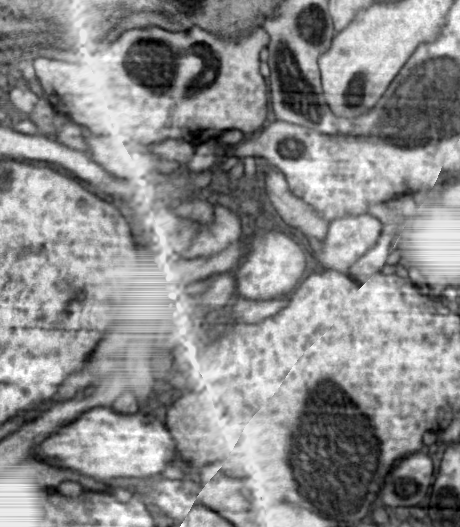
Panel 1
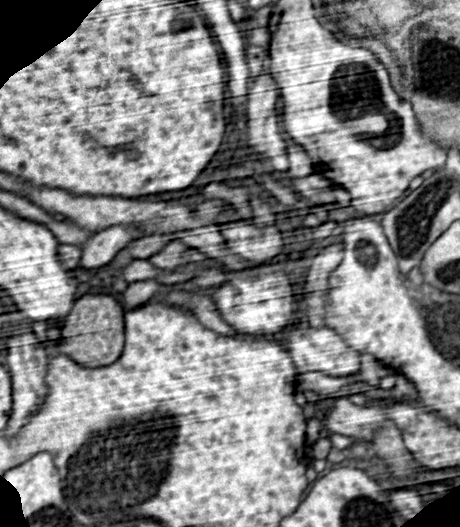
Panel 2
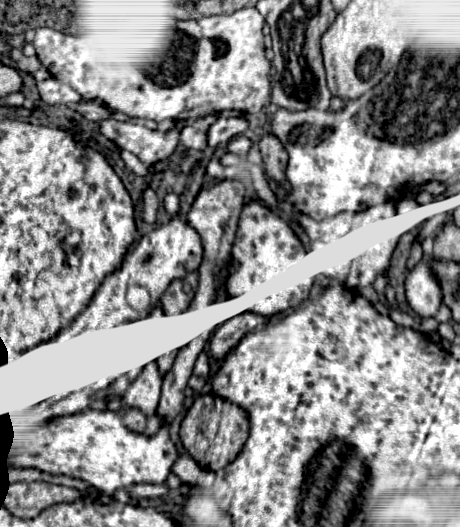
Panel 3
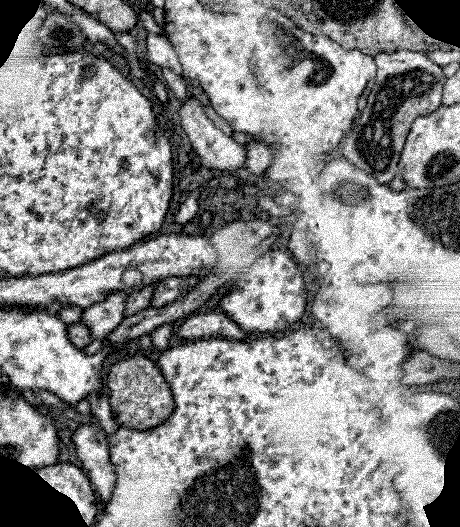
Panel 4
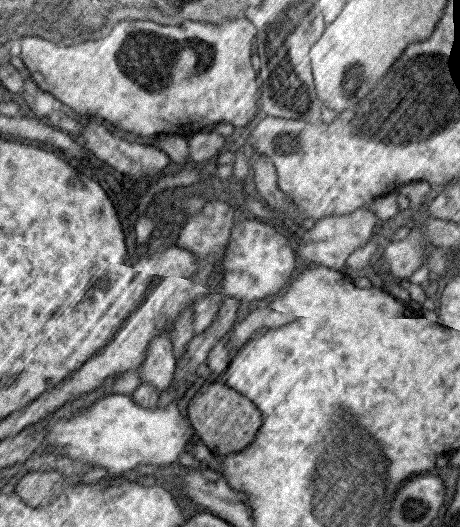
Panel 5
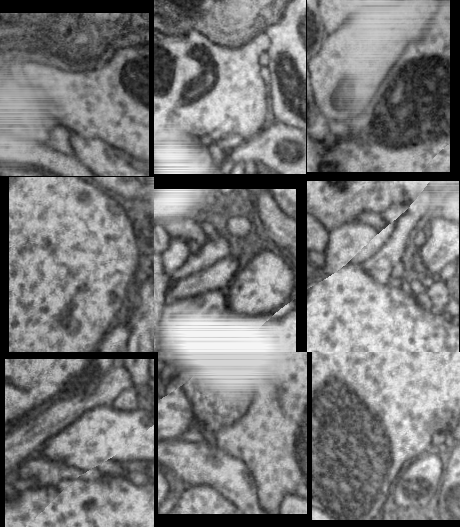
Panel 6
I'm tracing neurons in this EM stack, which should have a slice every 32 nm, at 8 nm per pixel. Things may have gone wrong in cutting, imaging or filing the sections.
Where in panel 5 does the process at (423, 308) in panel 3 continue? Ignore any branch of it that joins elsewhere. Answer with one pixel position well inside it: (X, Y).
(403, 258)

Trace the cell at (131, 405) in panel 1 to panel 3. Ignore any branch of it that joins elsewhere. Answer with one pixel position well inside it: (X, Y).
(134, 421)

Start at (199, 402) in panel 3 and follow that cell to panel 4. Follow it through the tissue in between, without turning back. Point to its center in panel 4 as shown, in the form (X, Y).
(141, 398)

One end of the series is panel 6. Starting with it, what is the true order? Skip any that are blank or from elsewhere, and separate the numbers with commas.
6, 1, 2, 5, 4, 3

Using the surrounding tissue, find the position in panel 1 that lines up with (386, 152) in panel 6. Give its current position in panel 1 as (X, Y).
(396, 151)

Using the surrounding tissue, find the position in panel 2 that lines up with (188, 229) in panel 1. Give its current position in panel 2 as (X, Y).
(242, 216)

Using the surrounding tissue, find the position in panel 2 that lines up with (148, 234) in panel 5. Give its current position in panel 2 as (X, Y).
(213, 196)

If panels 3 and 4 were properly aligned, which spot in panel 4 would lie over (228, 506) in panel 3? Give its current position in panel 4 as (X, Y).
(115, 466)

